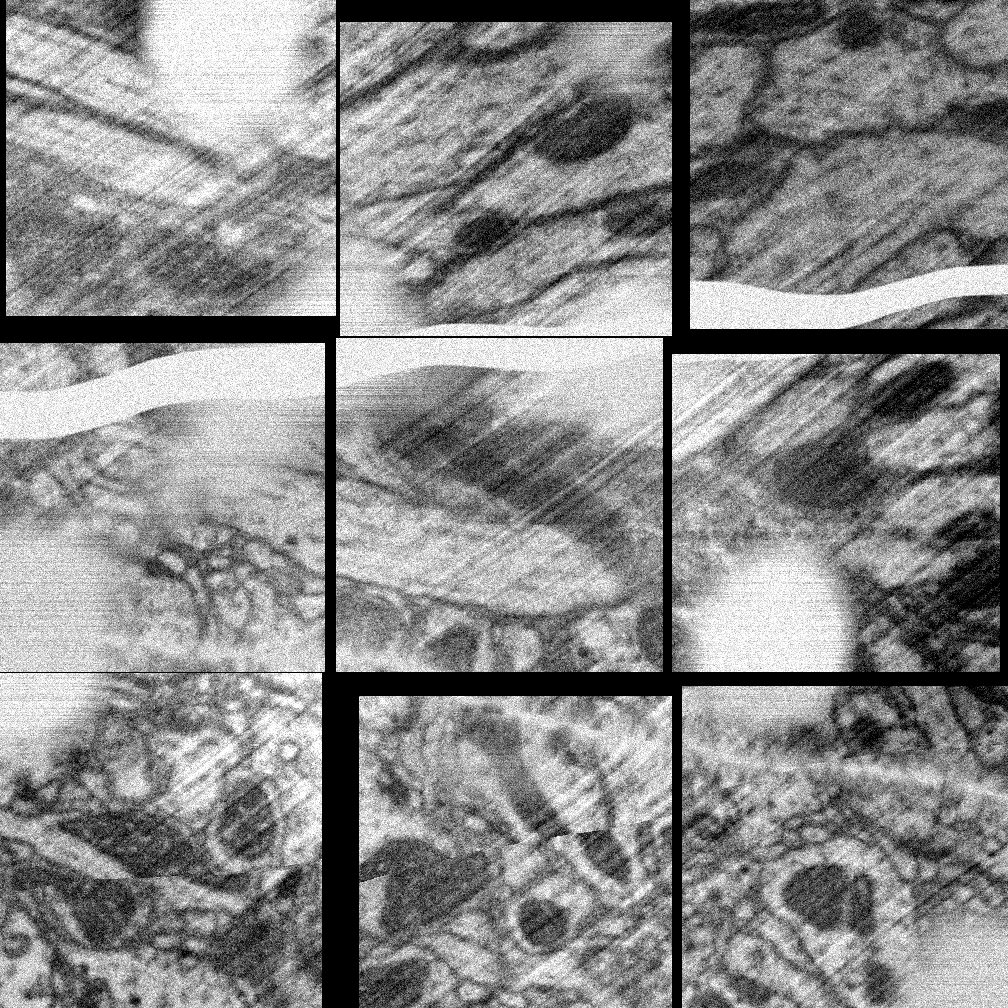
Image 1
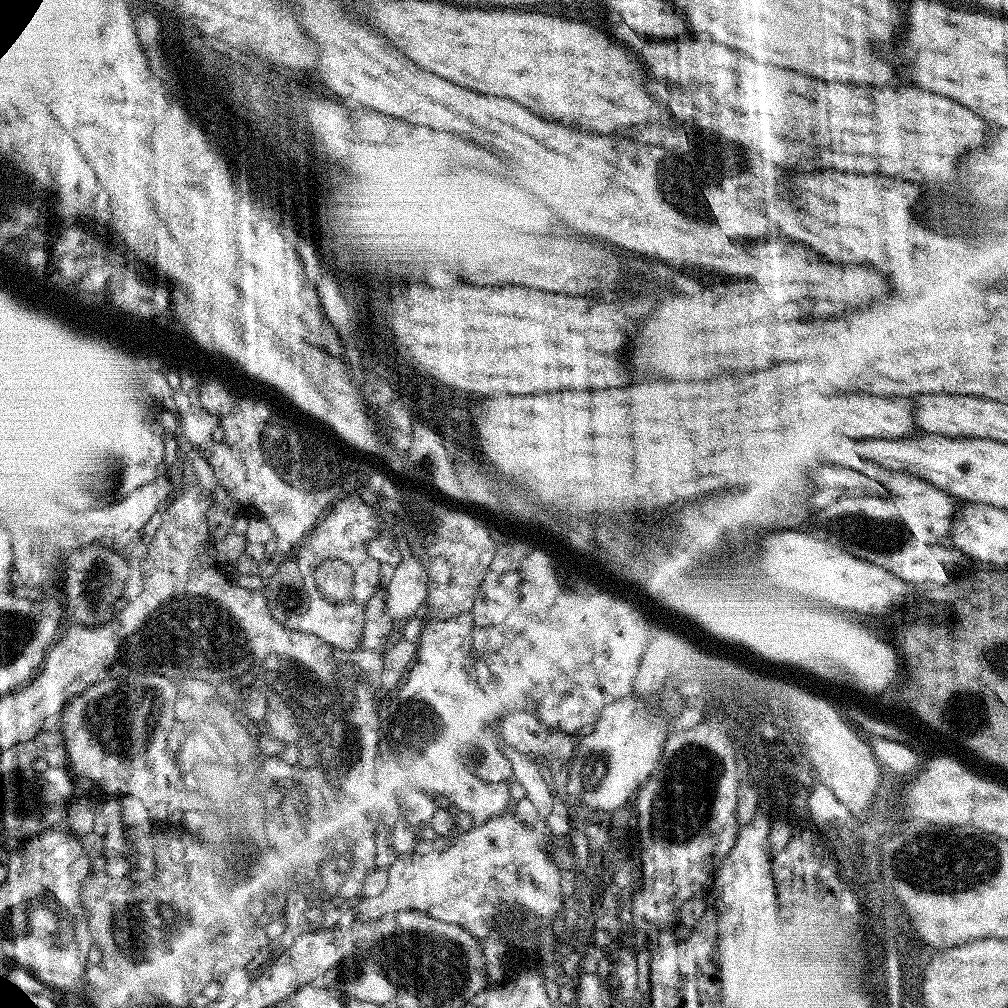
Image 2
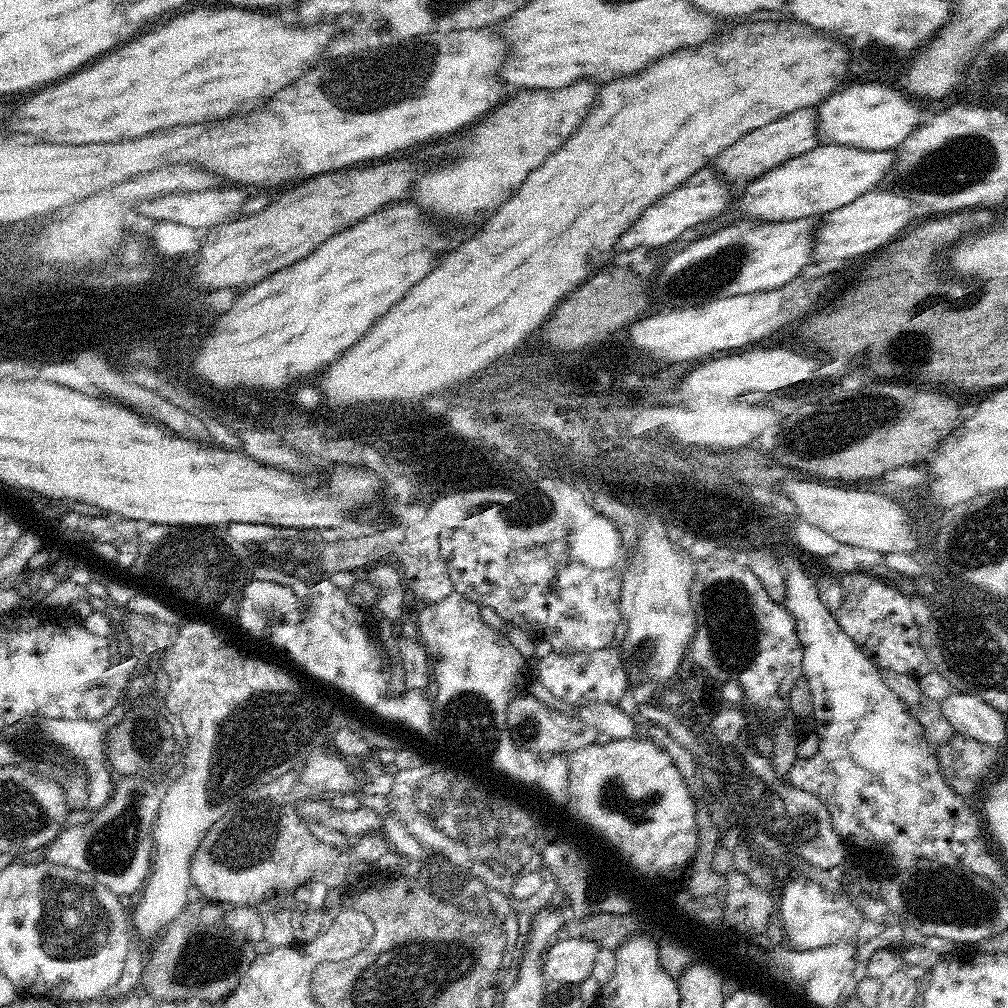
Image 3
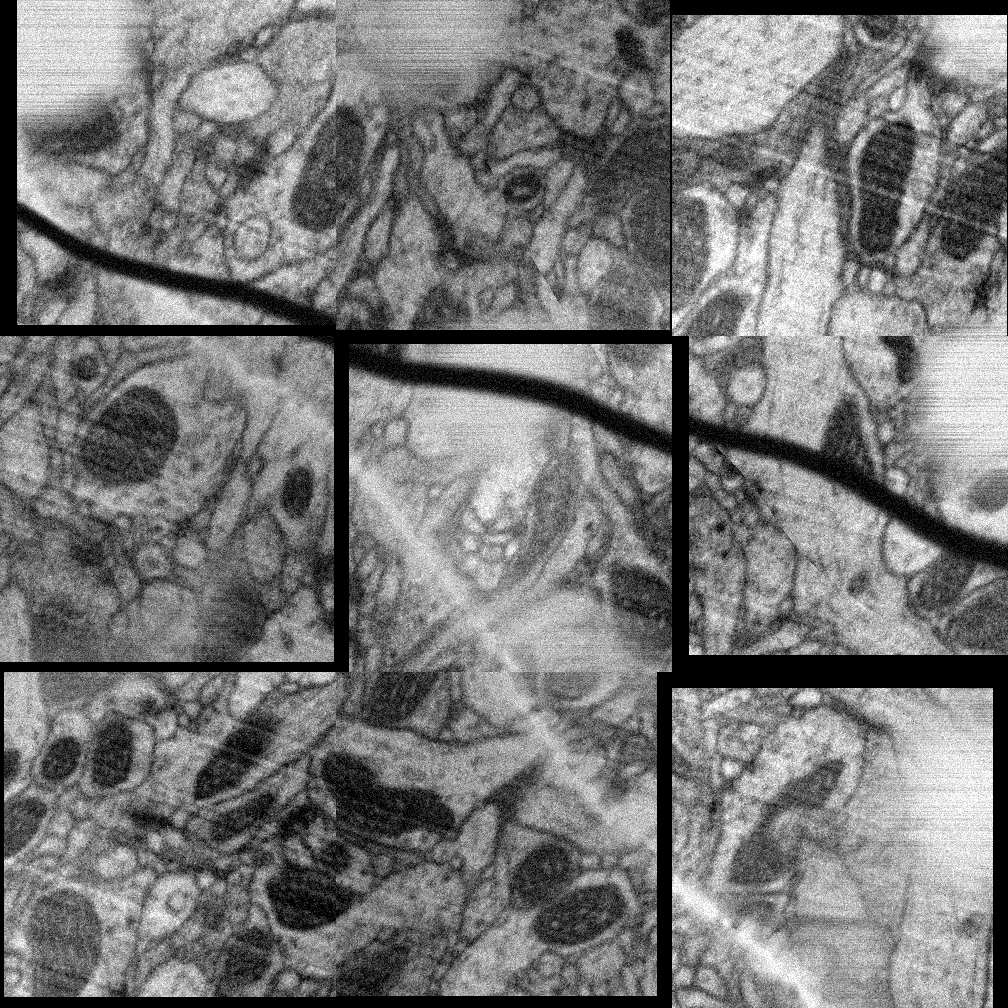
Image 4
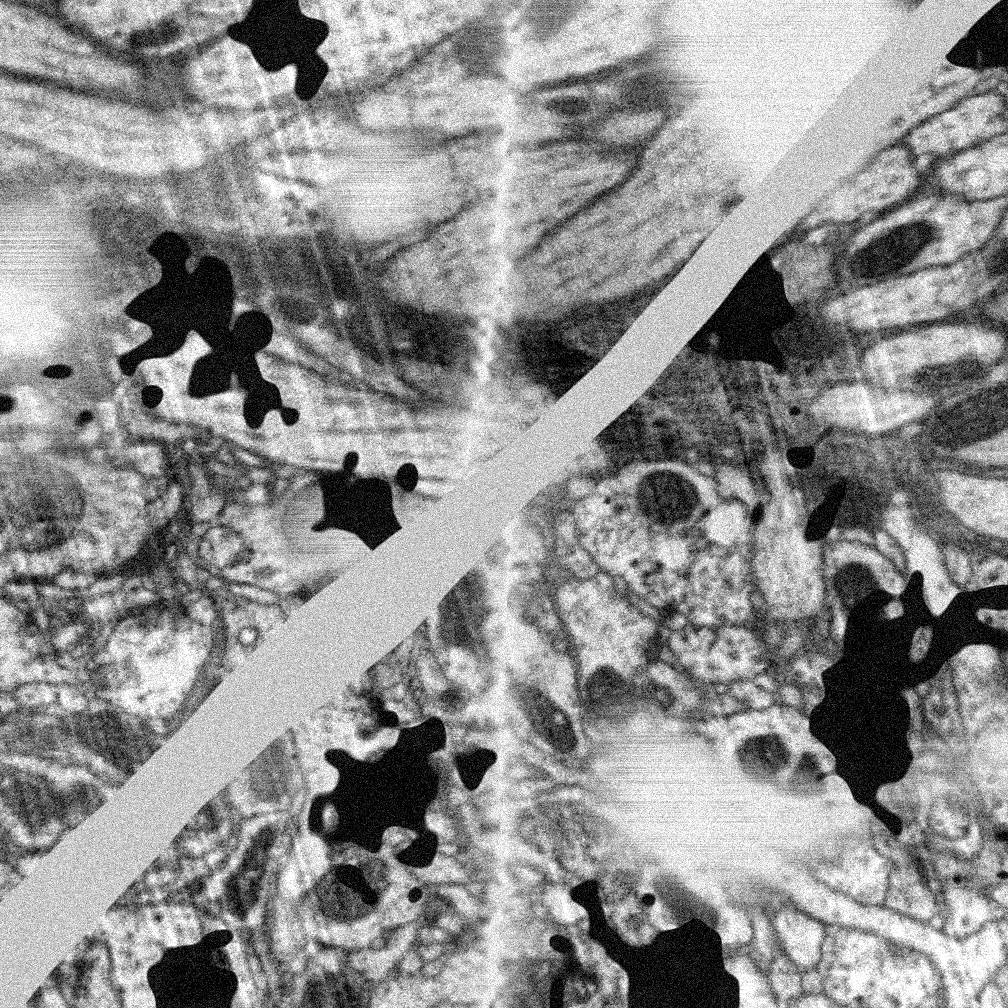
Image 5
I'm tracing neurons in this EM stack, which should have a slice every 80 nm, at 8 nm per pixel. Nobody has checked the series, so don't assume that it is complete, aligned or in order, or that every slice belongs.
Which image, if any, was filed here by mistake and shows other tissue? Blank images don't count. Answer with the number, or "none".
4

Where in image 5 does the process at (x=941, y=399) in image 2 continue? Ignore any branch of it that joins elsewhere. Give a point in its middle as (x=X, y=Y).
(x=975, y=120)

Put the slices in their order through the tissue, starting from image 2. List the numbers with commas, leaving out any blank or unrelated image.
2, 3, 5, 1

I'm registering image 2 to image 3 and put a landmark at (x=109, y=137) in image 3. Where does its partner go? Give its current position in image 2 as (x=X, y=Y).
(x=462, y=82)

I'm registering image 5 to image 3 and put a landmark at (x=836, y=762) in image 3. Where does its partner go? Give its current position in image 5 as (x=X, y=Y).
(x=975, y=752)

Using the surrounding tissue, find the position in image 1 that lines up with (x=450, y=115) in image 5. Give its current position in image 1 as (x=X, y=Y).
(x=515, y=208)

